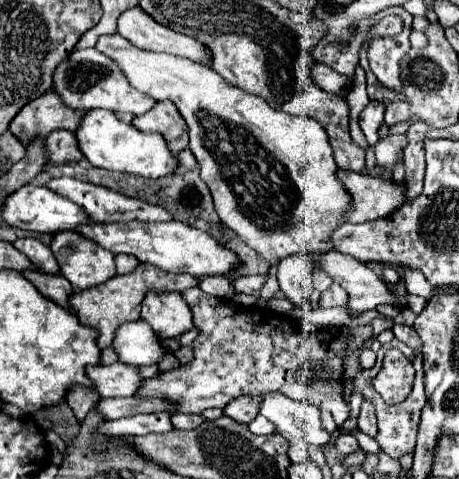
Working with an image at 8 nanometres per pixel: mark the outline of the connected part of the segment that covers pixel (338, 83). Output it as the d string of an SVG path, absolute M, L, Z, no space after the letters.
M315 64L315 66L313 66L311 78L313 78L313 82L317 82L317 86L323 88L325 92L339 92L339 90L343 90L343 86L347 86L345 76L335 74L335 70L331 70L329 66L321 66L321 64Z

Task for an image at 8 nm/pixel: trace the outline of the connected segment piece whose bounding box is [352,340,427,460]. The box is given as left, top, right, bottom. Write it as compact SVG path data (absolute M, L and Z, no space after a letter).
M393 340L389 344L383 346L383 350L387 348L399 348L411 362L413 362L413 368L415 368L415 384L413 384L413 390L411 394L407 396L405 402L401 404L395 404L395 406L387 406L381 396L375 392L371 386L371 380L378 374L381 367L379 367L379 359L376 358L376 364L371 369L362 370L357 374L356 378L352 380L353 391L361 392L364 399L371 399L375 404L375 414L377 414L377 444L381 446L381 450L385 454L389 454L393 460L399 460L401 456L405 454L413 454L415 452L415 438L417 438L417 430L419 430L419 418L421 418L421 410L425 406L425 386L423 386L423 356L419 356L415 350L411 350L409 346L405 346L403 342L399 340Z

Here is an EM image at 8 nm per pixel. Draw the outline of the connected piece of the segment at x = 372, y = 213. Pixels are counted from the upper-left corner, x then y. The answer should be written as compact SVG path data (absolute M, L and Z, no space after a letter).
M337 170L337 178L351 196L351 210L347 212L351 224L387 218L405 202L405 190L391 180L351 170Z

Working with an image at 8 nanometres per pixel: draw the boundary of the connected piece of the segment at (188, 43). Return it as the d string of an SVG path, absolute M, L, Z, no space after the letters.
M133 6L119 16L117 32L121 36L125 36L131 44L135 44L143 50L185 56L199 64L211 62L203 50L205 48L203 44L199 44L191 36L179 34L179 32L155 22L149 14L143 14L143 10L139 10L139 6Z

